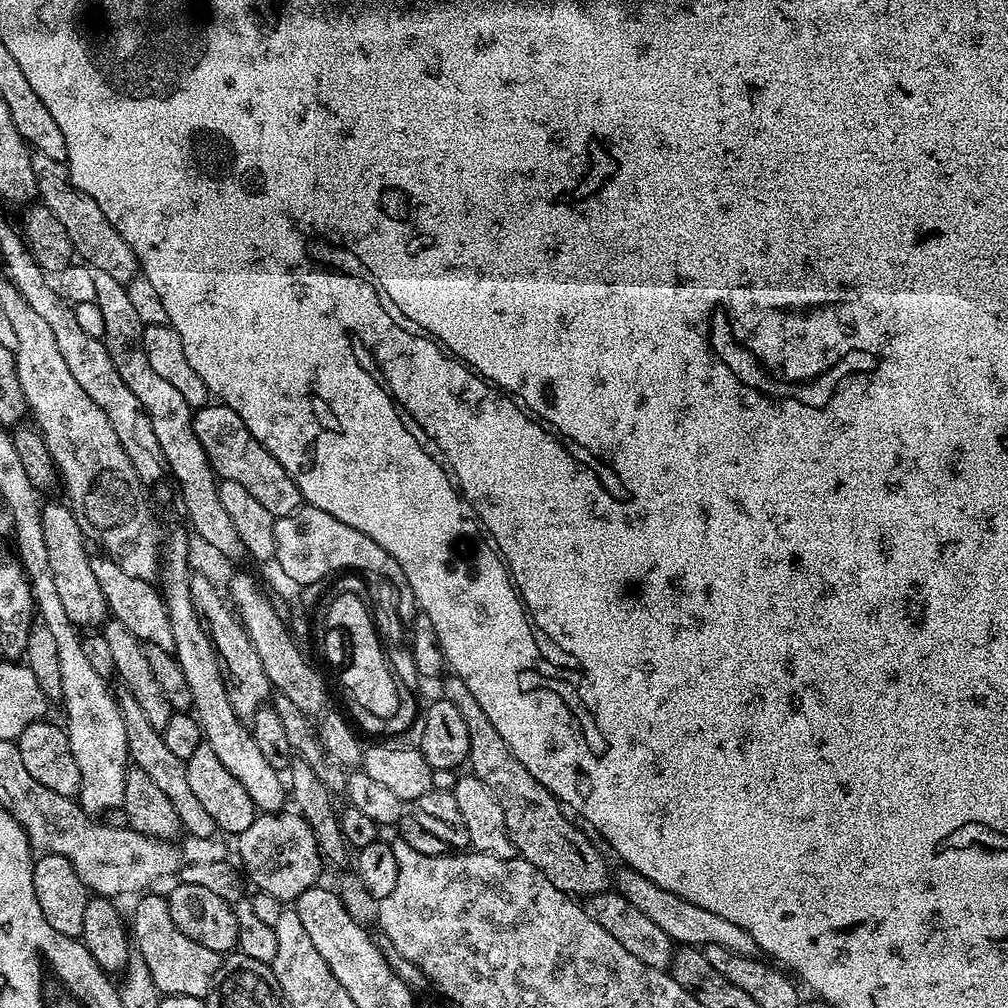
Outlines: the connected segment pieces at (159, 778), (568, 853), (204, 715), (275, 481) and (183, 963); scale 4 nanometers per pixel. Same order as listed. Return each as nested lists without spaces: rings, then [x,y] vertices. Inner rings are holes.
[[[121,691],[118,703],[122,722],[126,726],[126,742],[131,763],[135,767],[141,768],[146,774],[150,774],[151,780],[161,788],[162,794],[166,794],[166,798],[170,798],[170,806],[174,806],[180,819],[180,827],[187,835],[194,838],[213,836],[217,831],[216,824],[210,818],[208,811],[199,804],[194,790],[190,790],[190,781],[187,780],[184,769],[185,761],[174,758],[174,754],[170,754],[170,750],[166,750],[163,735],[156,732],[154,726],[150,726],[150,722],[146,722],[146,713],[140,709],[138,702],[134,702],[131,694]]]
[[[451,674],[445,675],[443,680],[443,699],[458,706],[458,711],[466,722],[466,730],[470,730],[467,767],[472,767],[469,768],[471,775],[482,778],[490,794],[498,798],[498,806],[502,806],[502,814],[506,818],[506,834],[510,834],[510,842],[516,848],[519,859],[533,864],[567,896],[587,898],[609,891],[610,868],[608,872],[608,864],[604,861],[603,854],[588,841],[589,833],[579,832],[564,817],[565,809],[560,801],[550,790],[546,790],[546,786],[536,781],[534,774],[530,774],[530,770],[526,770],[526,766],[522,766],[518,758],[514,758],[510,746],[502,742],[502,734],[494,730],[482,706],[478,706],[474,694],[466,690],[466,682]]]
[[[176,532],[167,537],[162,548],[166,559],[162,564],[162,595],[164,605],[168,608],[170,626],[174,630],[174,655],[182,666],[182,674],[186,674],[186,682],[190,685],[192,695],[192,712],[200,723],[203,743],[218,754],[218,762],[246,786],[246,794],[256,803],[261,813],[278,813],[286,804],[286,784],[280,781],[281,773],[266,758],[254,742],[249,725],[239,720],[234,714],[234,706],[230,706],[230,698],[226,698],[224,672],[216,657],[214,646],[200,624],[198,614],[194,610],[194,602],[190,594],[190,582],[193,573],[188,572],[188,540],[182,533]]]
[[[209,402],[202,408],[195,409],[192,425],[194,434],[198,434],[198,442],[202,442],[202,450],[206,450],[206,458],[220,480],[239,482],[270,514],[274,517],[291,516],[301,507],[302,497],[294,478],[286,474],[282,462],[246,430],[246,422],[234,414],[225,404]]]
[[[144,894],[139,897],[140,900],[136,904],[136,909],[132,912],[132,924],[130,920],[130,936],[134,941],[135,951],[146,962],[146,970],[150,970],[150,976],[154,978],[154,986],[164,996],[199,996],[201,998],[207,997],[208,993],[212,991],[212,982],[216,979],[216,971],[220,968],[220,962],[222,959],[221,953],[214,950],[206,950],[206,946],[198,946],[198,942],[194,942],[194,938],[186,938],[186,934],[182,934],[182,930],[178,930],[178,926],[174,926],[174,918],[170,918],[170,906],[167,899],[163,895],[161,896],[148,896],[152,894]]]

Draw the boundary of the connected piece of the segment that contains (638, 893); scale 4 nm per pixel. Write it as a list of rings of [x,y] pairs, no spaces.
[[[620,866],[614,872],[614,888],[620,895],[630,902],[630,906],[642,910],[642,914],[664,930],[669,938],[680,946],[722,946],[734,954],[743,956],[761,955],[760,947],[754,942],[754,938],[742,926],[734,926],[734,922],[726,922],[726,918],[718,914],[710,914],[710,910],[702,910],[702,906],[694,906],[694,902],[686,902],[686,898],[678,898],[678,894],[670,894],[670,890],[662,890],[650,878],[638,874],[627,866]]]

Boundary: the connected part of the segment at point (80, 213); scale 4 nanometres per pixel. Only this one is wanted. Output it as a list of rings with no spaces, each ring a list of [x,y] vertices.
[[[36,152],[32,158],[32,165],[39,199],[52,211],[54,218],[58,218],[62,226],[66,226],[66,234],[70,234],[73,253],[89,268],[102,270],[127,286],[138,275],[136,255],[134,250],[130,250],[122,234],[118,234],[118,230],[110,226],[110,218],[102,214],[102,206],[98,206],[94,198],[74,187],[65,161],[46,158],[46,154]]]

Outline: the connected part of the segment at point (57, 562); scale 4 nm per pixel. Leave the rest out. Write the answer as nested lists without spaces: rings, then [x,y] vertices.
[[[45,503],[40,510],[42,530],[46,534],[46,554],[50,558],[50,574],[54,574],[54,590],[66,609],[70,622],[84,630],[92,630],[105,623],[109,615],[108,603],[90,570],[90,551],[80,524],[67,503]]]

